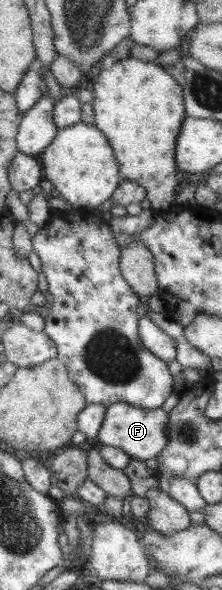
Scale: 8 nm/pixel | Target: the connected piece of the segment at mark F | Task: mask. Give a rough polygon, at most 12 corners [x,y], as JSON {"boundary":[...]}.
{"boundary":[[106,406],[99,442],[153,464],[169,442],[168,412]]}

